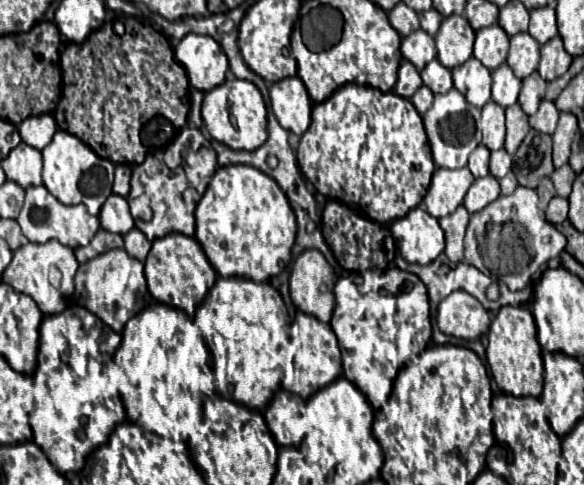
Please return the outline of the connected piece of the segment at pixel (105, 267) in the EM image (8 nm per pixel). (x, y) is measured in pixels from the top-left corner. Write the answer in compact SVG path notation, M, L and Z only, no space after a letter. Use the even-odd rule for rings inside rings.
M109 250L91 262L79 266L75 274L75 302L95 316L99 316L111 330L123 330L125 322L139 314L147 306L147 282L145 282L144 263L129 256L125 250ZM107 304L110 304L107 306ZM117 306L117 310L115 307ZM115 312L115 314L109 314Z

